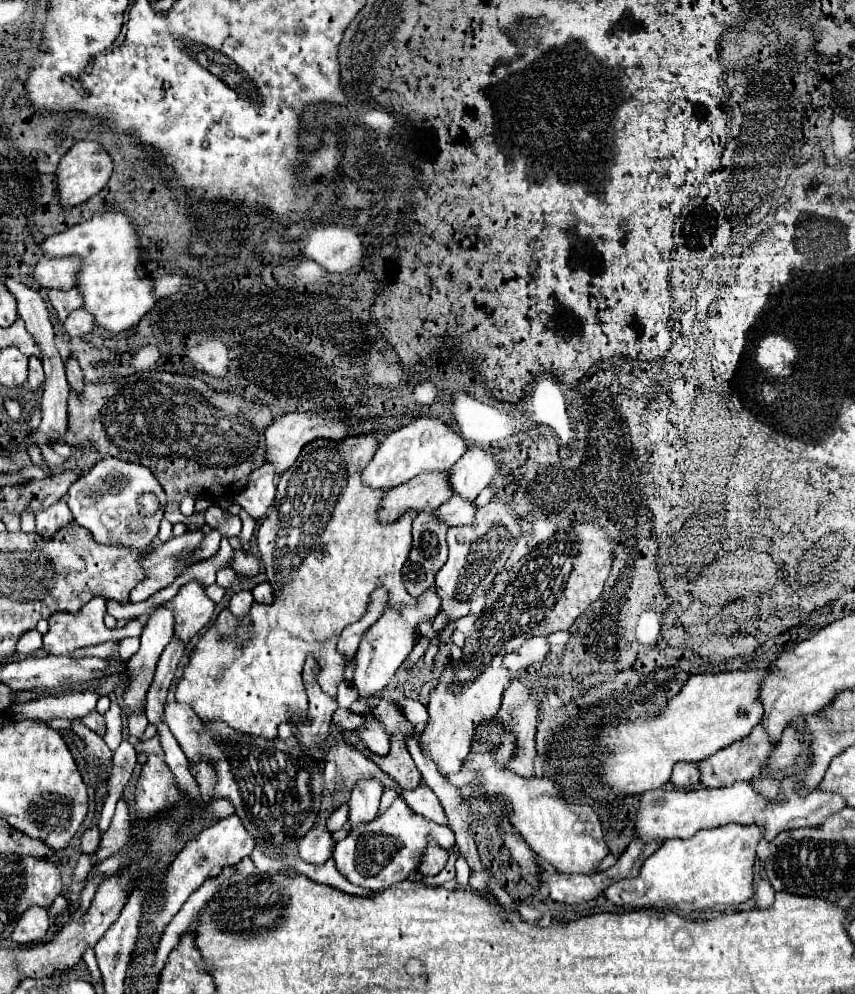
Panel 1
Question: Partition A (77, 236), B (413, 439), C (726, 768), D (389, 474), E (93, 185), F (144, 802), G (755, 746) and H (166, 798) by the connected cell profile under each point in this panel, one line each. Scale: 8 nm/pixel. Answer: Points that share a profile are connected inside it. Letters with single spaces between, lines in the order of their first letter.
A
B D
C G
E
F H

